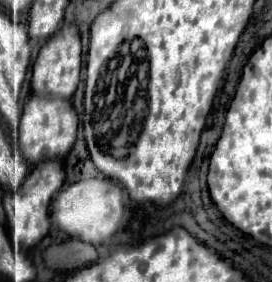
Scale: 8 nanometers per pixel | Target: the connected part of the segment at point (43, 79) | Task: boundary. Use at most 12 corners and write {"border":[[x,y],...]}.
{"border":[[63,24],[39,50],[33,92],[71,98],[81,36]]}

